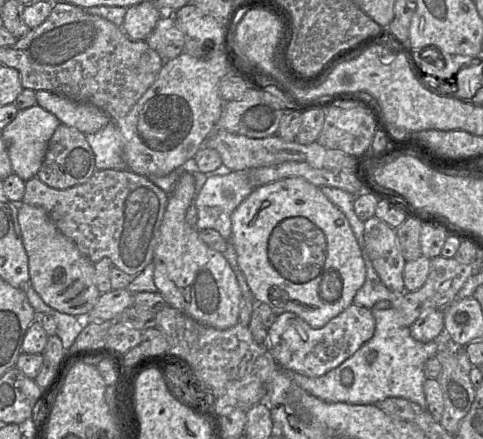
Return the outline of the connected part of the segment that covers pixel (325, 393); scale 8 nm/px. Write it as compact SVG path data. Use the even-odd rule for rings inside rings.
M391 307L389 309L371 309L375 318L375 332L370 340L363 344L350 358L338 367L320 377L308 377L298 372L289 372L292 380L309 394L328 403L349 403L355 405L374 405L390 397L407 399L427 409L427 401L423 390L423 383L427 379L424 364L438 351L438 341L420 342L415 340L410 327L405 325L401 312Z

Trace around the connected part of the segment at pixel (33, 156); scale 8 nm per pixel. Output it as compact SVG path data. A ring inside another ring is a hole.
M38 104L24 110L19 110L16 118L1 130L13 173L25 182L37 176L46 154L48 143L61 124L59 119Z

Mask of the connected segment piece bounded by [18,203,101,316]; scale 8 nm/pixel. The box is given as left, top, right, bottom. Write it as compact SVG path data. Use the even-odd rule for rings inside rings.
M20 203L18 221L28 255L30 281L35 291L48 306L61 313L73 316L89 313L101 294L95 285L95 263L89 261L75 243L57 229L43 208Z

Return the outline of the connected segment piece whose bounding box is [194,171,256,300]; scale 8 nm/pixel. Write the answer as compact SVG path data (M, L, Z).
M230 171L224 175L211 176L203 185L200 193L195 197L194 204L198 211L197 229L214 229L227 241L227 248L223 255L233 269L244 299L253 299L253 293L245 279L237 260L236 249L232 239L232 214L239 204L244 201L256 188L249 171Z

